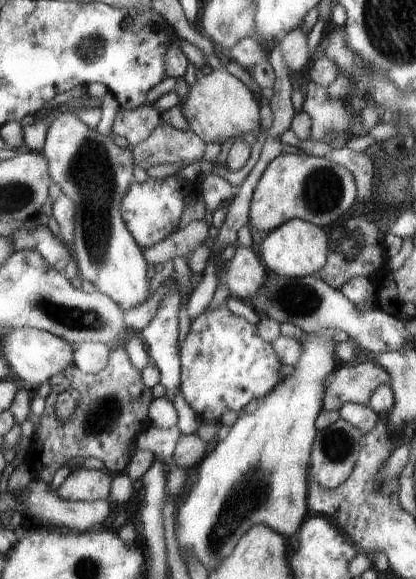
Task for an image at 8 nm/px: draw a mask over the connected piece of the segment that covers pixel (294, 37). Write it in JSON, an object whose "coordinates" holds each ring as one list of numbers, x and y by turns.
{"coordinates":[[303,24,294,27,294,30,289,30,280,38,282,54,290,72,297,73,307,65,310,57,307,38,308,33,303,30]]}

